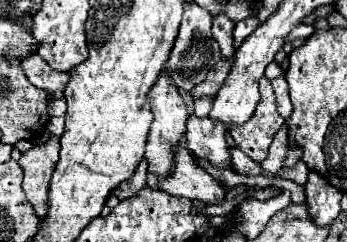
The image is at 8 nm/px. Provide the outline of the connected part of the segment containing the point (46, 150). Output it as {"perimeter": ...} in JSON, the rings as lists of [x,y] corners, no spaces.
{"perimeter":[[[50,136],[48,142],[32,146],[26,154],[20,158],[20,166],[24,170],[24,192],[28,202],[34,206],[36,214],[42,218],[46,216],[46,196],[48,196],[48,184],[52,170],[58,162],[60,152],[60,138]]]}

